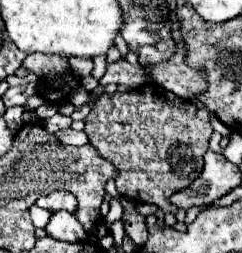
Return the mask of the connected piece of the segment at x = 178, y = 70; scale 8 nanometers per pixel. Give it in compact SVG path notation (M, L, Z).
M183 38L174 39L177 43L177 52L169 62L163 62L163 66L155 66L151 70L151 78L155 78L157 84L167 88L169 92L185 98L185 100L195 100L199 94L207 90L205 82L205 70L197 70L185 62L187 52Z

